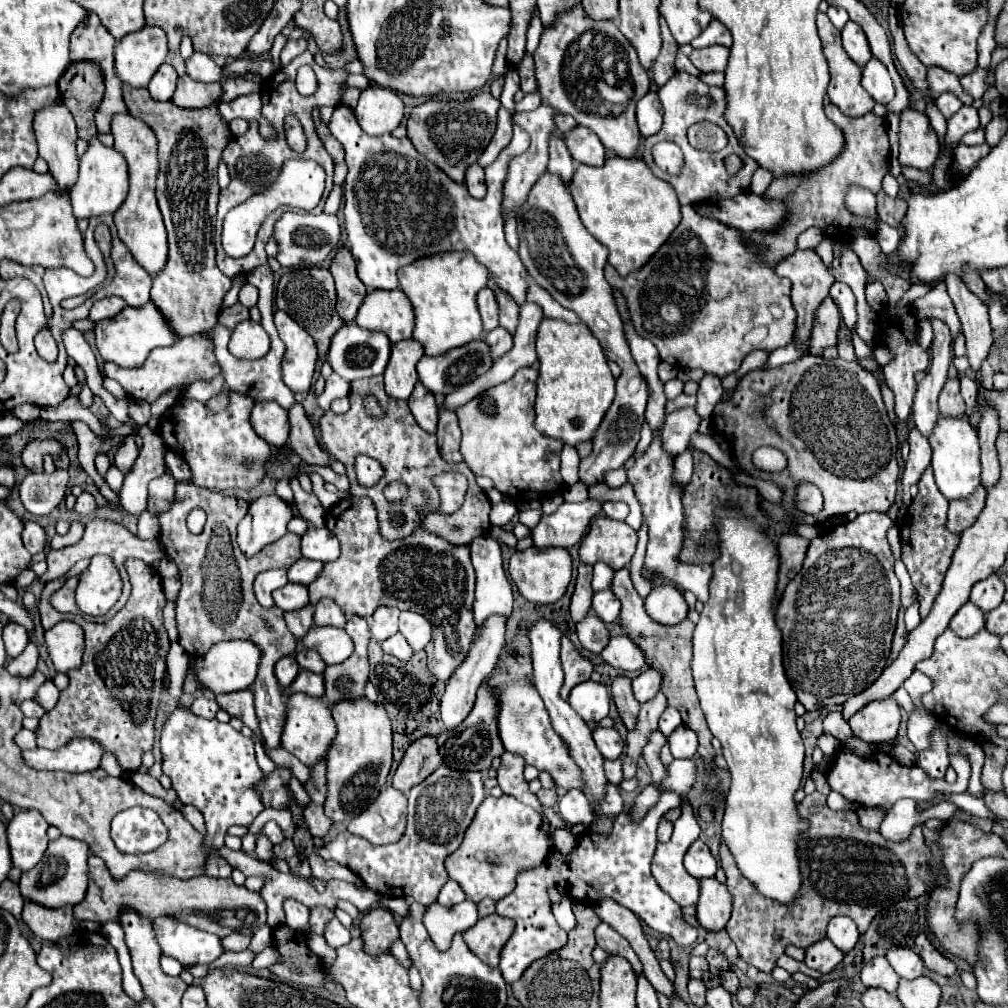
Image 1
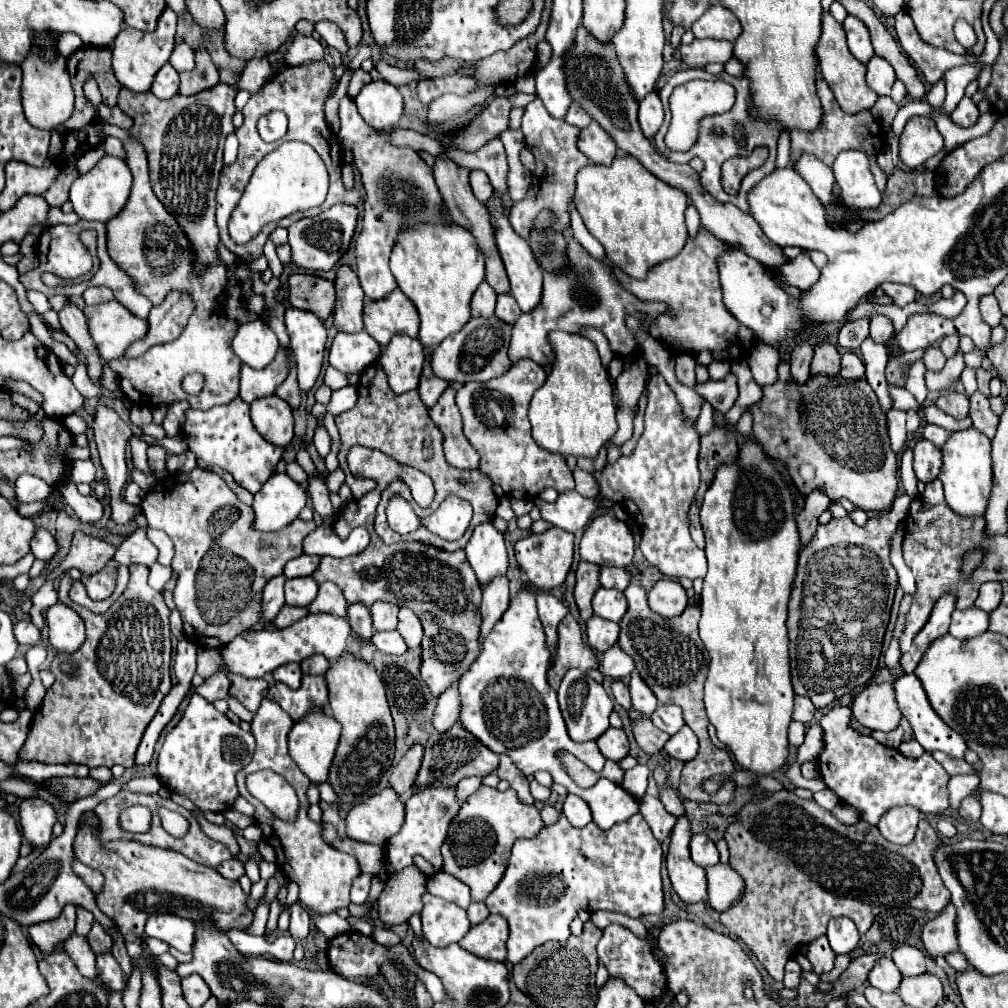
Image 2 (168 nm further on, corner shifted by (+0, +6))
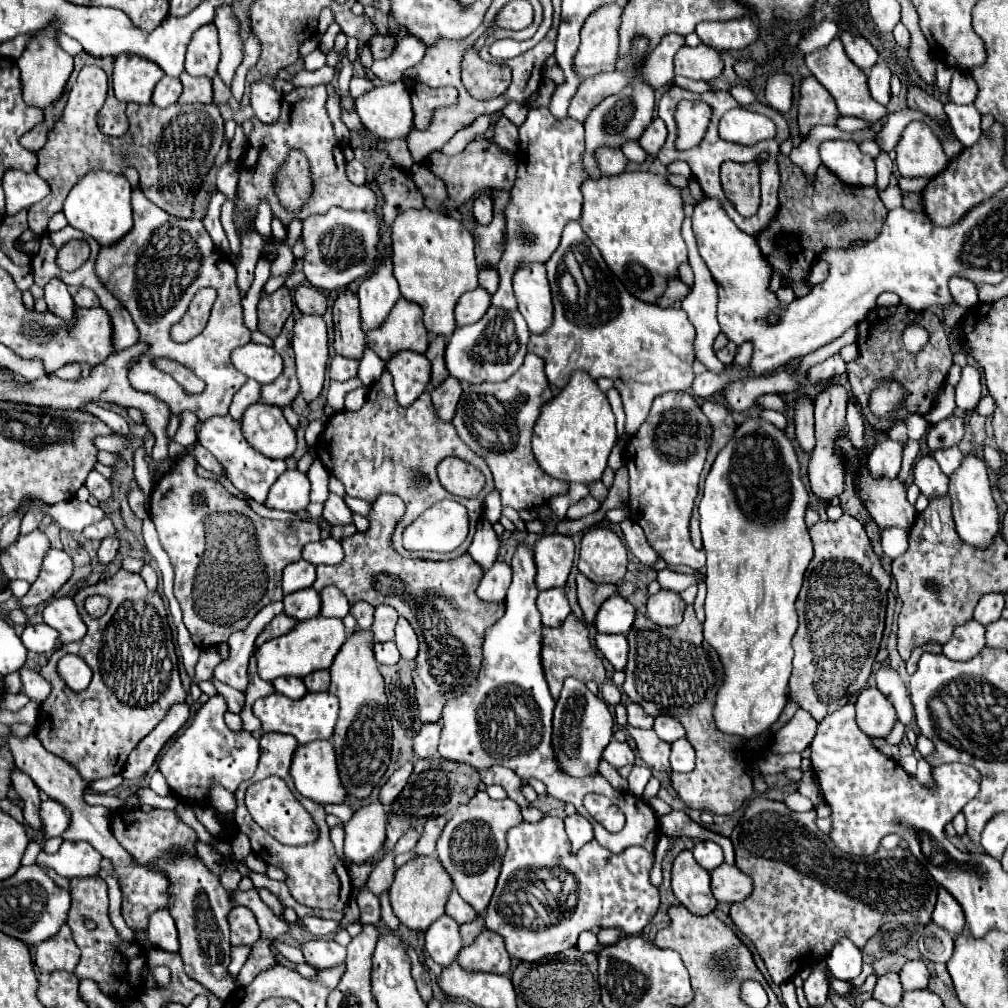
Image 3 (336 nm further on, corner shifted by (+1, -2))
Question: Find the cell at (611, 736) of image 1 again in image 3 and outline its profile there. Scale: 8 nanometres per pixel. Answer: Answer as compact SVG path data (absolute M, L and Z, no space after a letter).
M612 740L612 742L604 748L602 758L604 758L610 766L614 766L614 768L622 768L622 766L634 762L634 752L632 752L632 748L630 748L626 742Z

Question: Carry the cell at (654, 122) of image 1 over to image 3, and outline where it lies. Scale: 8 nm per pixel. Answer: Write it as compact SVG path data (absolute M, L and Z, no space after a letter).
M654 118L650 126L646 126L646 132L642 132L642 138L638 142L648 154L656 154L662 148L664 140L666 140L666 126L660 118Z

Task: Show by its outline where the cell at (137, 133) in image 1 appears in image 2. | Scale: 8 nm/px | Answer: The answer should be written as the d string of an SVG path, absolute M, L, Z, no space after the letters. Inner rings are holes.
M127 140L127 144L123 144L123 146L127 148L127 160L125 162L133 174L133 186L131 186L129 202L125 204L123 212L115 220L111 220L111 224L107 224L107 252L115 260L115 264L133 278L135 288L145 298L149 298L153 306L155 306L155 302L163 302L171 290L177 290L177 292L185 292L191 296L193 312L189 316L185 330L181 332L181 336L177 340L153 346L143 356L139 356L139 360L117 358L117 360L111 360L109 366L117 372L121 384L127 384L127 390L129 390L127 396L133 402L137 402L139 398L145 398L151 402L151 406L157 406L157 404L169 406L173 402L187 400L191 404L191 408L197 408L197 410L207 410L207 408L213 408L219 404L229 404L231 400L235 400L239 396L239 370L241 370L241 360L233 354L231 340L233 340L235 332L239 330L239 326L251 320L251 314L249 314L249 310L243 302L243 296L241 296L239 280L235 276L237 268L227 266L221 260L221 256L217 256L217 264L213 264L213 266L209 264L201 270L195 268L195 264L193 264L195 252L193 252L193 246L191 246L187 234L183 232L183 228L179 226L175 216L165 210L165 206L157 200L157 196L151 190L149 172L147 172L147 154L143 152L143 146L135 144L135 140ZM191 372L201 372L205 376L205 386L197 396L189 396L181 390L183 376L191 374Z

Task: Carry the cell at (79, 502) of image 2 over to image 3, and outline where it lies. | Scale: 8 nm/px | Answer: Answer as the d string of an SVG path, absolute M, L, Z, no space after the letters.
M110 518L100 520L98 524L90 524L90 526L84 528L84 536L86 536L88 540L102 540L102 538L106 538L106 536L112 536L114 532L116 532L116 528L114 528L114 524L110 522Z

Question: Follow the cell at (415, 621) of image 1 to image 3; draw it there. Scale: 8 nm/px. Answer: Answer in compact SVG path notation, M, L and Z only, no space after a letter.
M398 618L396 624L396 638L394 638L400 654L404 660L414 660L416 652L418 652L418 638L414 628L408 624L406 618Z

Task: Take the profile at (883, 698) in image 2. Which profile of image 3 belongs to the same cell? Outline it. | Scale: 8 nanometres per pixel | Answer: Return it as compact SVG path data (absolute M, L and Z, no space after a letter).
M864 688L856 698L856 722L866 736L886 738L896 724L896 712L878 688Z

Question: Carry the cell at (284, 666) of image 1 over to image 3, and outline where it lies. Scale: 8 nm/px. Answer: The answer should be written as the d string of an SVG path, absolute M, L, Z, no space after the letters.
M280 678L280 680L274 680L272 684L274 684L276 692L280 692L280 694L292 698L292 700L302 698L308 692L302 678Z

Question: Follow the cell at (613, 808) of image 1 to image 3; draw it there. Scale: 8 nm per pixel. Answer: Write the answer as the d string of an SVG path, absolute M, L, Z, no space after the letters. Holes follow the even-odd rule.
M518 546L512 558L512 584L506 596L506 612L504 616L484 632L484 660L478 672L478 678L462 692L450 700L444 708L444 726L442 738L438 746L438 754L448 760L466 762L476 770L486 770L494 764L506 766L516 772L522 780L536 778L546 784L548 794L562 800L572 802L576 812L582 814L594 828L594 838L600 846L622 852L628 846L644 846L646 850L654 850L658 842L658 816L654 810L638 796L620 794L614 790L608 780L598 776L584 776L582 780L574 776L566 776L562 768L558 768L558 760L554 760L552 740L552 712L554 698L548 692L548 684L544 680L542 668L542 622L540 612L536 608L536 566L532 558L530 546ZM588 792L608 796L620 812L626 816L626 826L612 834L602 824L598 824L582 806L582 798Z

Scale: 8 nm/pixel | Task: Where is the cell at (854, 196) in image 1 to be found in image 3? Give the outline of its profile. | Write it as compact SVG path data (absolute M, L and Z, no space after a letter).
M826 140L820 144L822 164L830 168L844 184L872 186L876 182L874 158L864 154L856 142Z

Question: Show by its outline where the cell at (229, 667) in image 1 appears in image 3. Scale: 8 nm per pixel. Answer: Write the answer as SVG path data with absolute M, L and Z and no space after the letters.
M316 616L310 618L306 622L298 622L298 626L294 630L290 630L288 634L274 638L270 642L264 642L262 646L258 646L256 650L256 666L258 666L258 676L262 680L276 680L280 676L296 676L296 678L304 678L314 670L322 670L322 668L330 668L334 656L338 654L338 650L342 648L342 644L346 642L346 630L342 620L338 618L324 618L324 616Z

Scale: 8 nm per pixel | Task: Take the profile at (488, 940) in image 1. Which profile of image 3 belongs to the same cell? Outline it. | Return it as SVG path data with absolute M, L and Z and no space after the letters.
M482 930L474 944L464 946L458 954L458 964L466 970L508 974L510 972L510 956L504 948L502 936L490 930Z

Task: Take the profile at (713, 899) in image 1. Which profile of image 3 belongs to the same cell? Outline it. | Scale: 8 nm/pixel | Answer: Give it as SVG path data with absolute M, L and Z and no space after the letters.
M720 864L712 870L712 892L718 902L742 902L752 894L752 880L736 866Z

